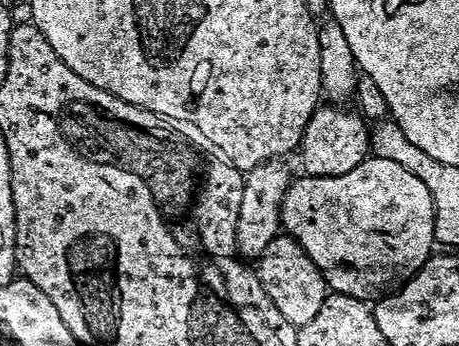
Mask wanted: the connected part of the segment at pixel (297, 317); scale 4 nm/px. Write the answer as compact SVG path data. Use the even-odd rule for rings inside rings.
M281 234L272 239L258 258L256 269L263 289L287 321L299 328L318 314L328 293L327 284L313 260L291 236Z

